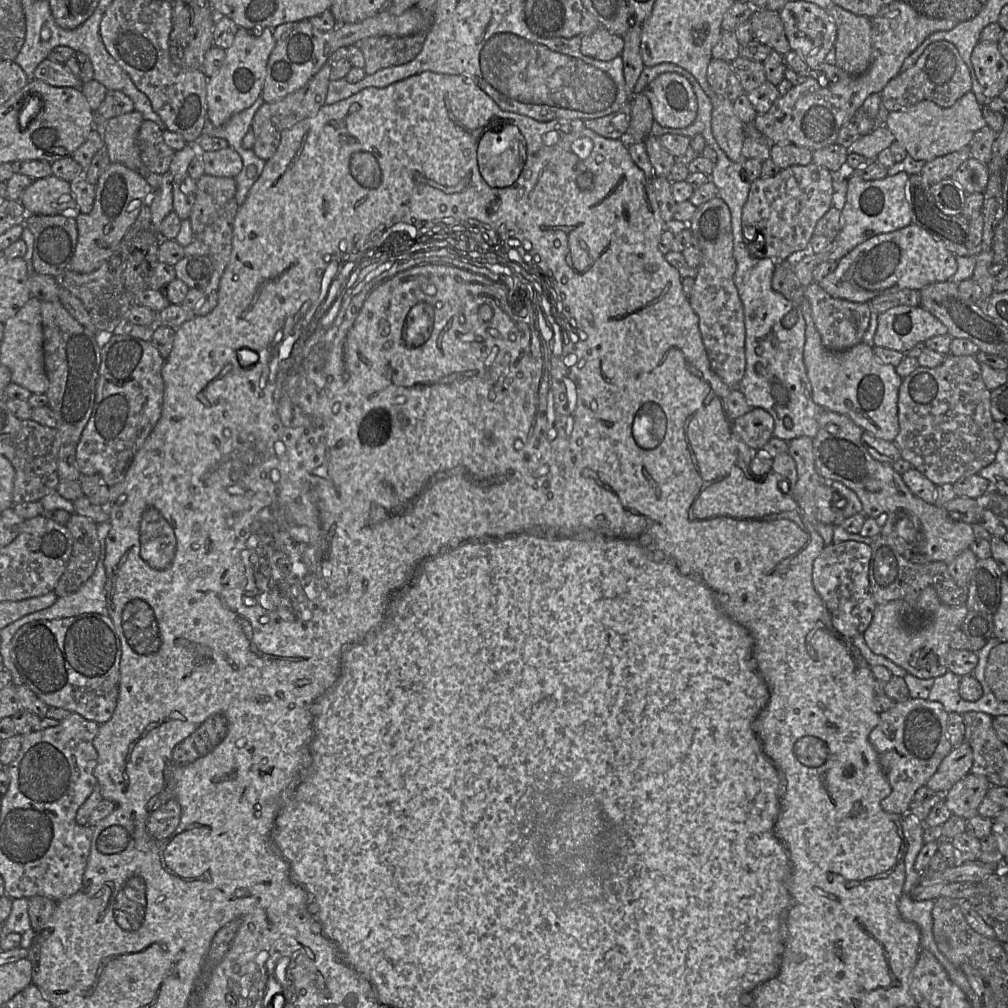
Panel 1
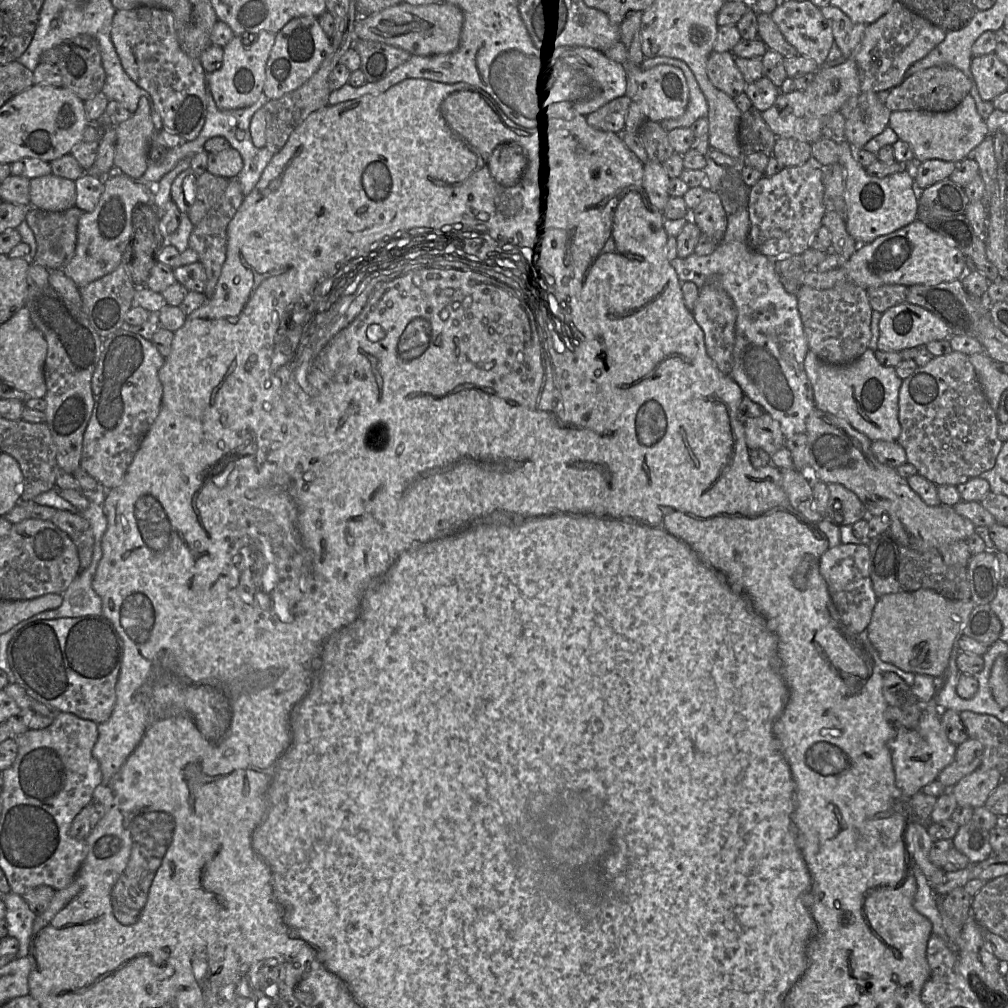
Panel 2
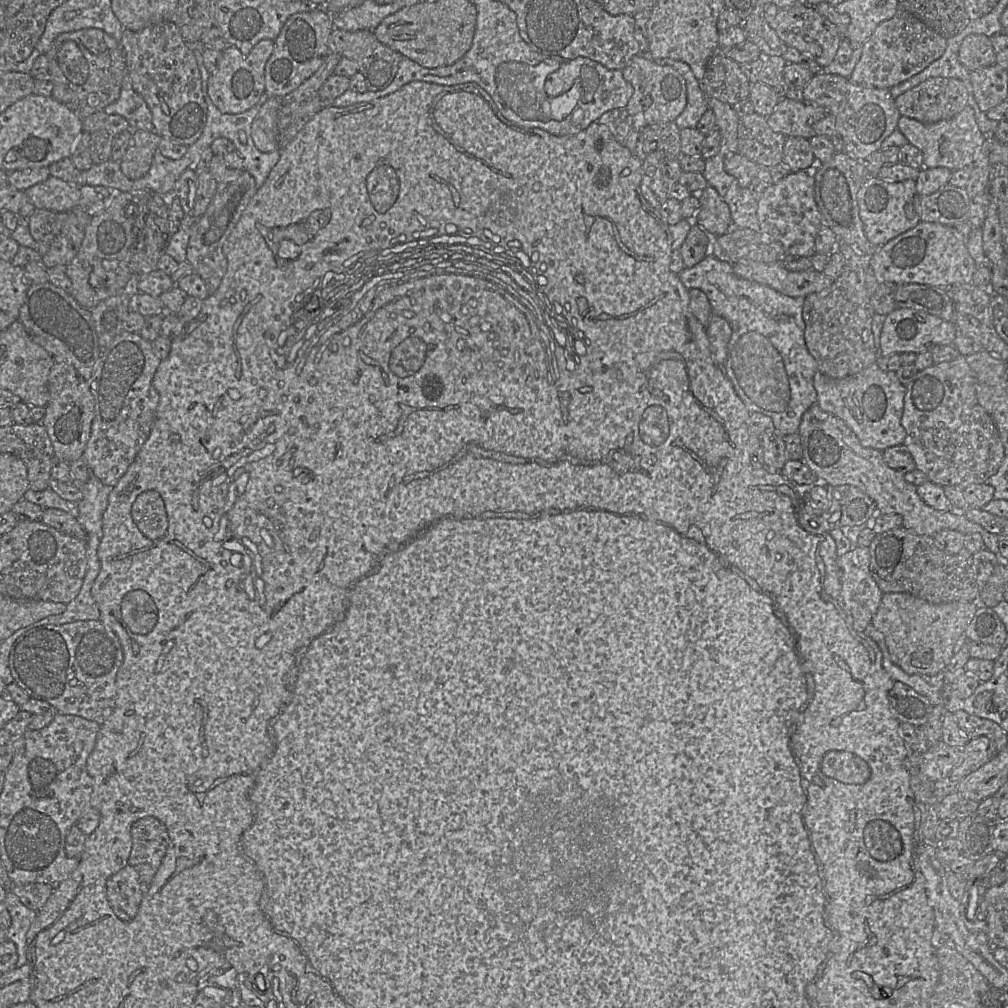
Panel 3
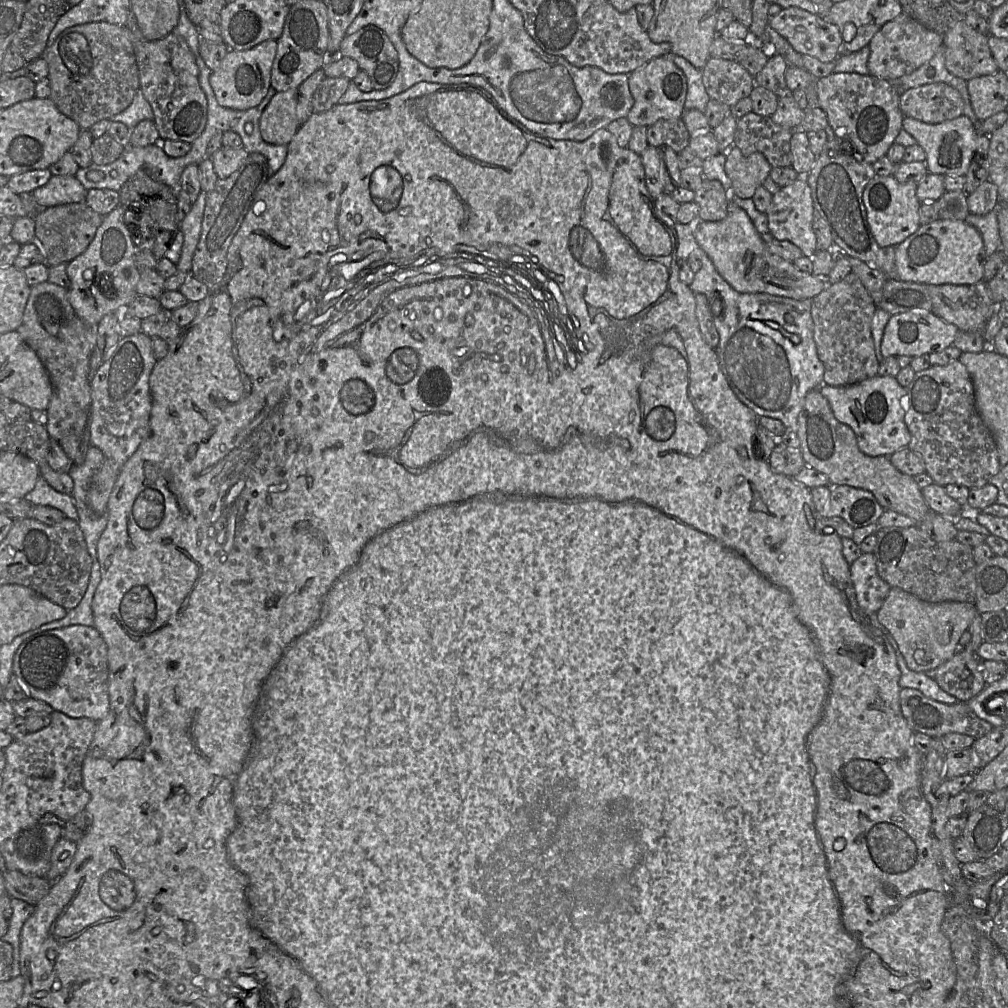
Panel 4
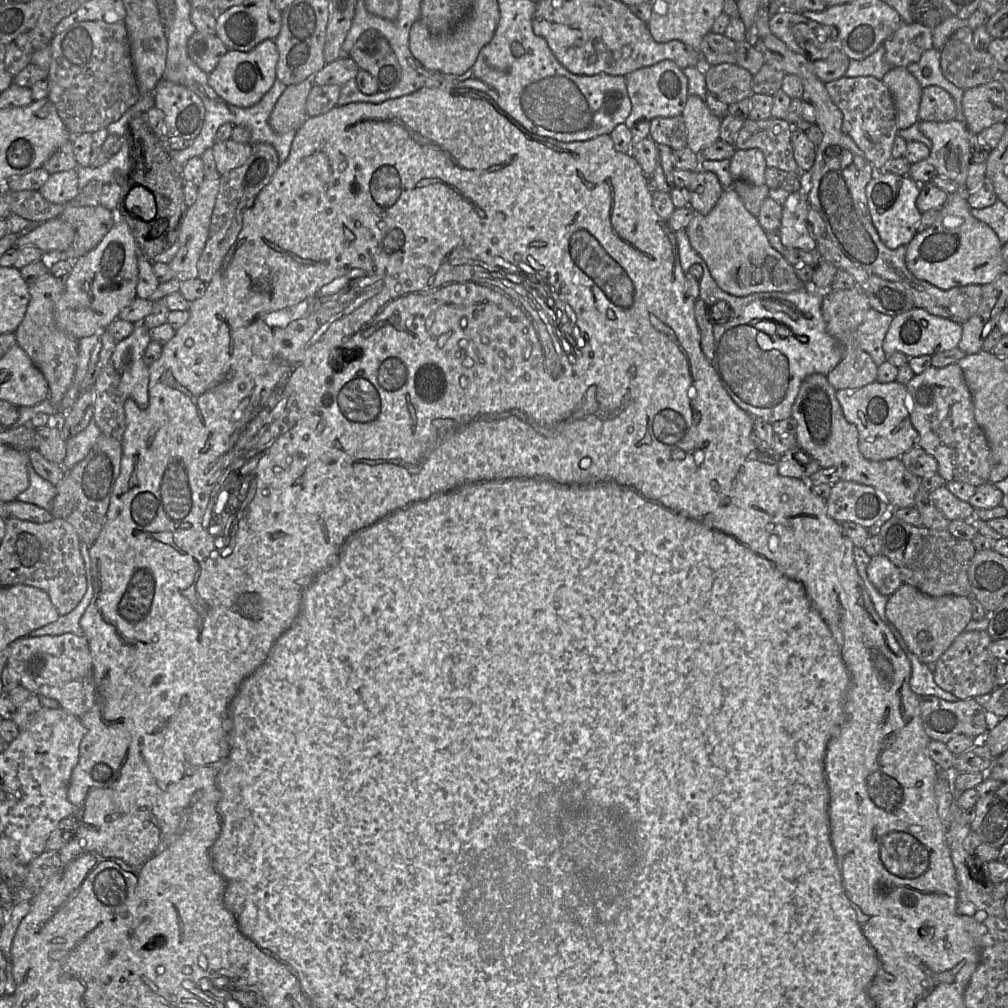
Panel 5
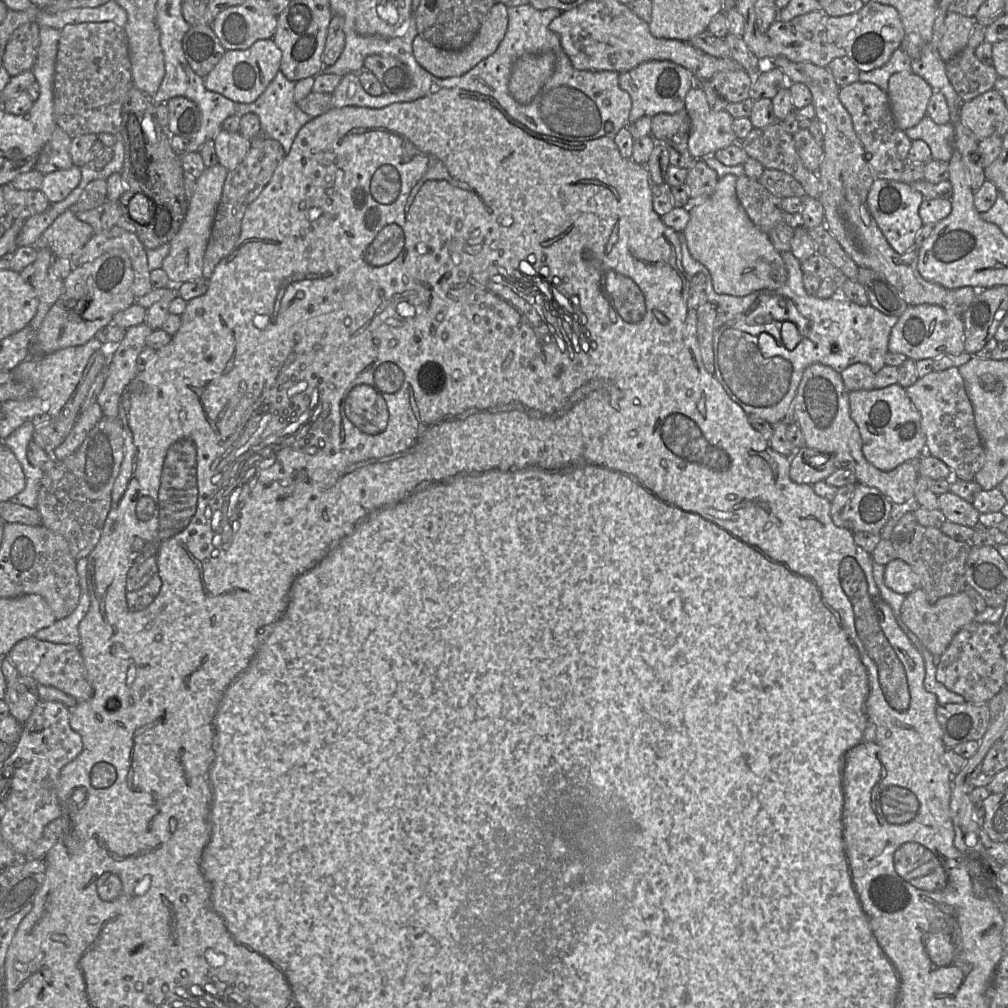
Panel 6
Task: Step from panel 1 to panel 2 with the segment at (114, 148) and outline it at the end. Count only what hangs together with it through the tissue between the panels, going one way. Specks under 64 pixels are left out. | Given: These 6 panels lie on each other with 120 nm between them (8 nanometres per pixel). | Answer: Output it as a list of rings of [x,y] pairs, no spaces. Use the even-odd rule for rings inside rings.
[[[142,96],[136,111],[114,127],[114,168],[132,179],[140,179],[149,165],[149,145],[154,131],[148,99]]]

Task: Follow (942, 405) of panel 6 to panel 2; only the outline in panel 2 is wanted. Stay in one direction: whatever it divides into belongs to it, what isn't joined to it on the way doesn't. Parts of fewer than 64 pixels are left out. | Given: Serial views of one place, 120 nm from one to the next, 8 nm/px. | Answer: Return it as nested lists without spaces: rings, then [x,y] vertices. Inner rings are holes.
[[[952,351],[948,355],[933,357],[933,359],[923,367],[917,367],[912,375],[902,380],[898,397],[898,420],[901,427],[900,436],[897,443],[904,449],[907,463],[913,465],[917,473],[935,485],[954,485],[967,482],[971,478],[979,477],[981,473],[991,470],[996,462],[997,456],[1003,443],[997,435],[997,428],[1000,424],[995,411],[991,408],[981,384],[978,380],[976,371],[969,360],[969,356]]]

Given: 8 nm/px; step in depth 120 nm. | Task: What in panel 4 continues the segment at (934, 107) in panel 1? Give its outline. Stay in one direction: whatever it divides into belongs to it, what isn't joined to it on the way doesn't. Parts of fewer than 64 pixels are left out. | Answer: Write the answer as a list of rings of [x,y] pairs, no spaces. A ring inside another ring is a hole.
[[[962,114],[952,120],[928,124],[910,117],[904,117],[902,129],[915,138],[926,153],[925,163],[929,173],[941,175],[966,175],[977,147],[978,132],[971,120]]]

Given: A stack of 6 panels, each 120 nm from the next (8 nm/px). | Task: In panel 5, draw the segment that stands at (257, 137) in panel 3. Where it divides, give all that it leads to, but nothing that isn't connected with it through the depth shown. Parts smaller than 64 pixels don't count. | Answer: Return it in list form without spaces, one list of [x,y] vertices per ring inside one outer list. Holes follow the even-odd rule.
[[[306,79],[286,87],[269,117],[269,124],[276,133],[285,133],[301,127],[308,117],[306,102],[313,85],[311,79]]]

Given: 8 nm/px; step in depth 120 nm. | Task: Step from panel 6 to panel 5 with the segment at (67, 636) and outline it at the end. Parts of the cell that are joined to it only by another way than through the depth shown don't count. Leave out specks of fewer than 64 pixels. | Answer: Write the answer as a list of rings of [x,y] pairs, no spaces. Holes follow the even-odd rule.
[[[91,564],[89,565],[90,574],[87,577],[87,589],[86,592],[78,603],[78,605],[68,614],[60,615],[58,620],[47,624],[41,628],[38,628],[30,632],[25,637],[38,637],[43,635],[61,635],[65,633],[73,633],[79,636],[83,636],[84,632],[81,628],[80,619],[83,616],[85,610],[89,606],[93,597],[93,582],[91,575]]]

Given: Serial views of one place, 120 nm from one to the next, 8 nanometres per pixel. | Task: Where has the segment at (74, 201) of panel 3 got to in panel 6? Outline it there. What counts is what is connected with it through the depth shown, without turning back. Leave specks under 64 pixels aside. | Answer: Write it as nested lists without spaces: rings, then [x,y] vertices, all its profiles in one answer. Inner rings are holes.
[[[73,165],[69,169],[58,170],[44,175],[40,190],[48,201],[58,203],[64,200],[80,183],[80,167]]]

